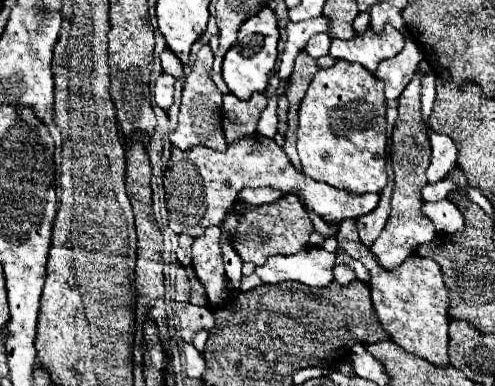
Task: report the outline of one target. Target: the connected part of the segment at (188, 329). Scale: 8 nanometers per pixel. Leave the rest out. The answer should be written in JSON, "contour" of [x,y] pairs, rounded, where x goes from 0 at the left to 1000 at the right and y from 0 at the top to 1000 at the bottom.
{"contour":[[[356,782],[352,813],[364,824],[364,870],[376,886],[388,886],[388,870],[400,855],[424,855],[432,845],[432,819],[420,798],[392,793],[384,782]]]}

